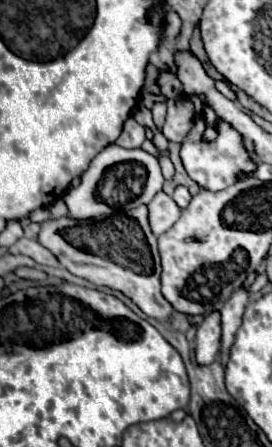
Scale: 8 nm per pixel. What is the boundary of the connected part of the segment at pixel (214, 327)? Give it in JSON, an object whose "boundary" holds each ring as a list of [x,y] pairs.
{"boundary":[[[211,311],[205,315],[203,323],[197,327],[197,363],[209,365],[217,359],[221,347],[221,315],[219,311]]]}

